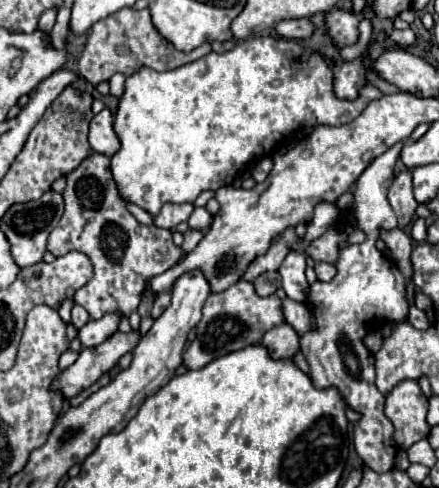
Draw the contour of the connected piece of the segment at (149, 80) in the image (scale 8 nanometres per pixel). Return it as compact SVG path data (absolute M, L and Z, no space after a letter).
M252 37L252 39L246 39L242 41L240 45L236 45L232 51L228 53L208 53L206 57L198 59L198 61L192 61L188 65L182 65L174 71L154 71L154 69L148 69L148 67L142 67L138 69L134 75L130 75L126 79L126 89L124 89L124 95L120 97L120 105L118 105L118 111L116 111L116 117L114 117L114 131L116 135L120 137L120 151L112 157L112 175L116 179L116 185L120 189L120 195L130 201L130 203L136 203L138 207L146 209L150 215L156 215L160 211L160 207L164 203L194 203L194 199L206 191L206 189L220 189L224 185L230 185L240 173L244 173L248 167L252 167L254 163L258 163L264 155L272 153L274 145L278 143L278 139L284 139L288 135L294 135L296 131L300 131L302 127L316 127L316 125L344 125L352 119L356 119L362 109L372 101L379 99L383 94L372 85L362 85L360 91L358 91L358 97L354 101L344 101L344 99L338 99L336 93L334 93L334 61L330 57L326 57L324 53L316 51L316 49L310 49L310 47L304 47L302 43L294 41L294 39L284 39L284 37Z

